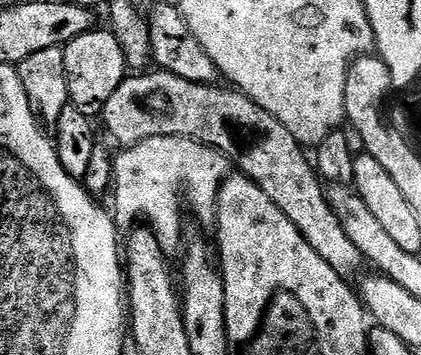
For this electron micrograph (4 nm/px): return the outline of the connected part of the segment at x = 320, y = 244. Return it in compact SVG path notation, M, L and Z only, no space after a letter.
M159 70L125 75L124 81L118 86L118 90L114 90L114 94L110 94L110 102L106 102L104 107L102 113L104 128L120 143L121 149L132 148L146 138L177 136L194 140L198 144L205 144L207 148L214 148L221 152L235 167L236 164L240 167L237 169L243 175L249 176L262 189L266 198L270 198L270 202L274 202L274 206L278 206L278 210L282 210L282 214L286 214L290 222L294 222L302 238L306 238L306 242L314 246L316 253L326 258L326 262L330 262L330 266L339 276L351 277L351 272L358 271L360 264L362 265L360 251L358 246L354 246L354 242L350 242L350 238L346 238L346 230L342 230L342 222L338 222L334 210L328 205L325 185L313 161L309 157L308 160L304 157L305 149L296 141L296 136L290 134L290 130L282 126L278 118L274 118L274 114L262 110L262 106L255 104L241 91L231 86L220 87L216 84L189 82L187 78L178 78L178 74Z

